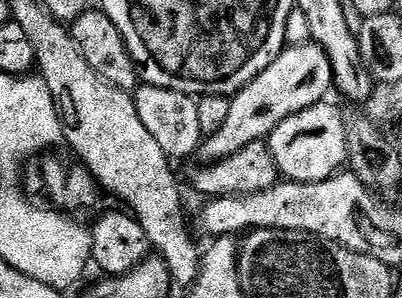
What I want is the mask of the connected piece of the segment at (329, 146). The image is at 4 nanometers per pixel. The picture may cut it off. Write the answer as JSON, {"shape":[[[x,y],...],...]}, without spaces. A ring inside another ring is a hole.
{"shape":[[[320,103],[297,115],[289,115],[271,132],[269,144],[271,154],[280,174],[288,181],[324,181],[335,176],[349,161],[347,144],[348,122],[343,122],[343,113],[335,105]]]}

